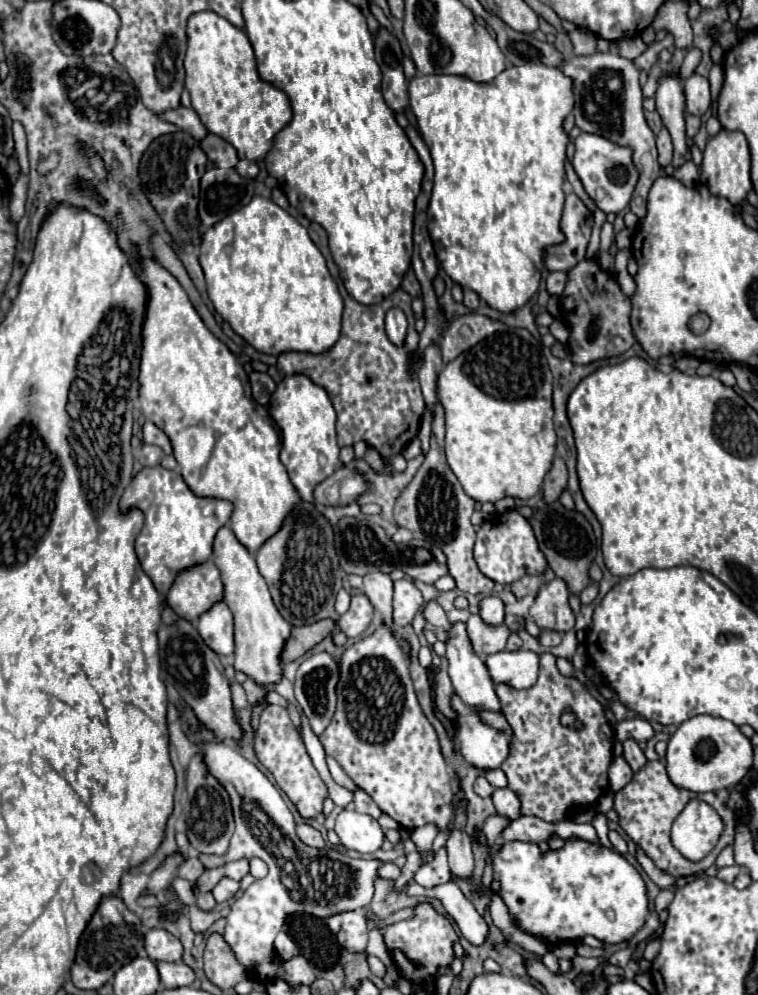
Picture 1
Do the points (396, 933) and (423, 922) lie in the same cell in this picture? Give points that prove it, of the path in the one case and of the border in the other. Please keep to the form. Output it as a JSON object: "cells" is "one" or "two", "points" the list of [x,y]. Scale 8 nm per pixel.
{"cells":"one","points":[[420,934]]}

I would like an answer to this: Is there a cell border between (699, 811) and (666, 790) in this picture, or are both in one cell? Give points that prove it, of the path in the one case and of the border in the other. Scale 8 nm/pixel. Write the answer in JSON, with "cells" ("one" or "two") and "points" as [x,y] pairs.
{"cells":"two","points":[[724,825],[723,819],[715,810],[715,807],[696,797],[683,808],[683,811],[673,822],[672,827]]}

